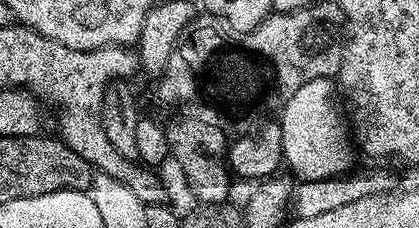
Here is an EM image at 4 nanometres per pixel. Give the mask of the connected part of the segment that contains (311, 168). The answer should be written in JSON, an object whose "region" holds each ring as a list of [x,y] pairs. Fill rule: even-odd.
{"region":[[[332,78],[309,79],[309,83],[301,83],[301,87],[297,87],[297,91],[292,92],[292,97],[281,106],[283,160],[286,168],[291,168],[303,181],[330,181],[352,172],[351,160],[355,157],[351,150],[353,141],[349,136],[348,123],[339,119],[339,98],[334,94],[335,89],[336,82]]]}

